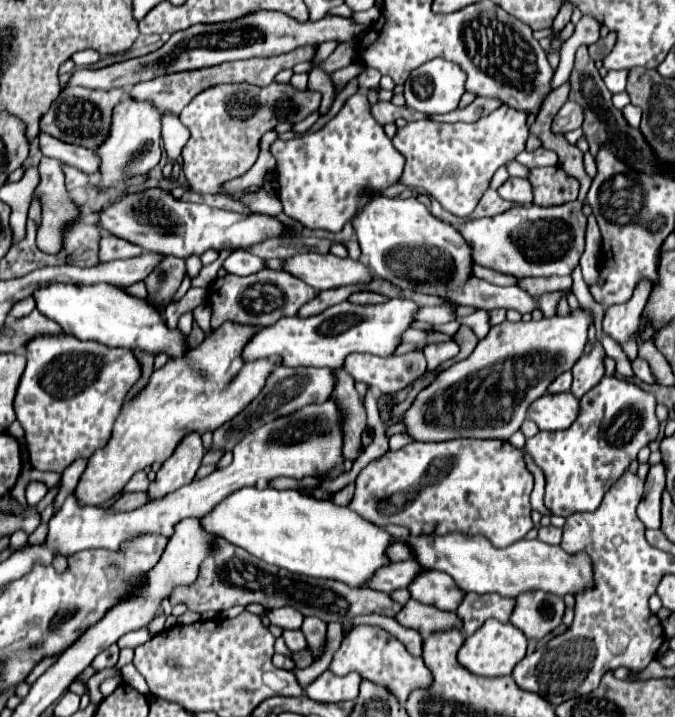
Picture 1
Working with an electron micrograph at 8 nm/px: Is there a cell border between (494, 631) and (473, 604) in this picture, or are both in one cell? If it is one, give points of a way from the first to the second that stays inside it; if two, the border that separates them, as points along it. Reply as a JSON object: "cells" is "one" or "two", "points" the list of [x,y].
{"cells":"two","points":[[465,636],[473,635],[473,633],[475,633],[477,629],[480,629],[490,618],[497,619],[497,621],[500,621],[501,623],[510,622]]}

